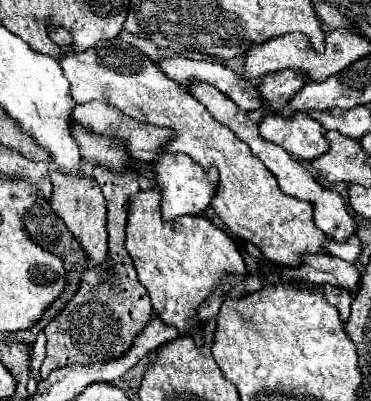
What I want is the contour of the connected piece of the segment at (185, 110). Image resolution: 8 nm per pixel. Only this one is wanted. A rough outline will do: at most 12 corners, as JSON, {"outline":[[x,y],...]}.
{"outline":[[50,27],[76,103],[172,129],[218,169],[210,205],[266,259],[328,255],[314,205],[202,103],[116,37],[84,53]]}

